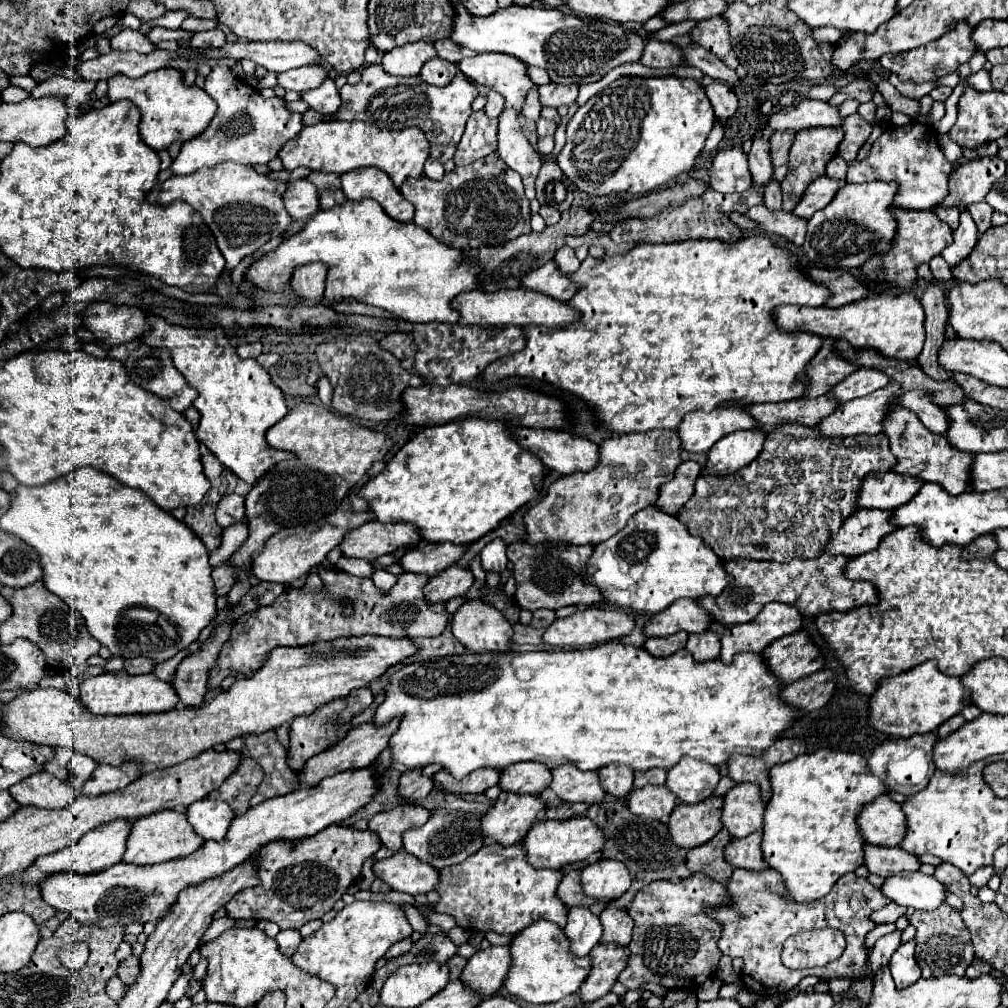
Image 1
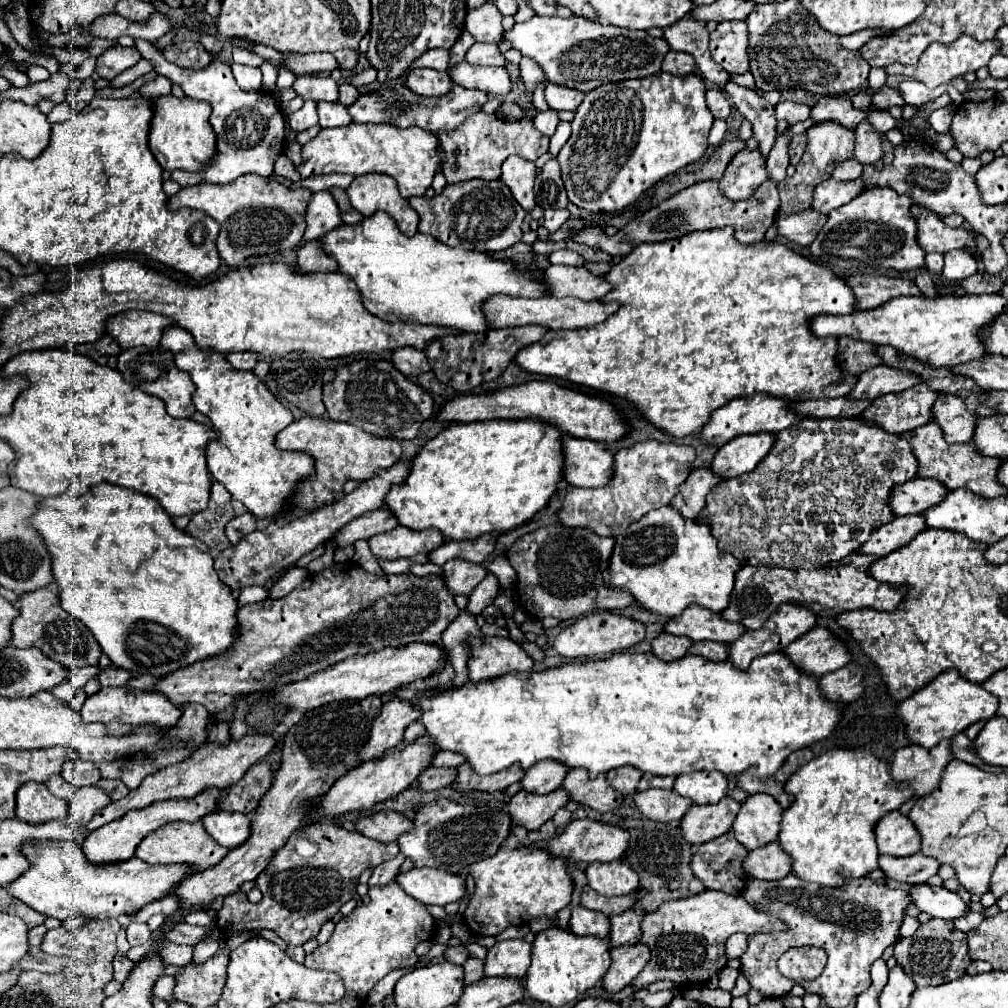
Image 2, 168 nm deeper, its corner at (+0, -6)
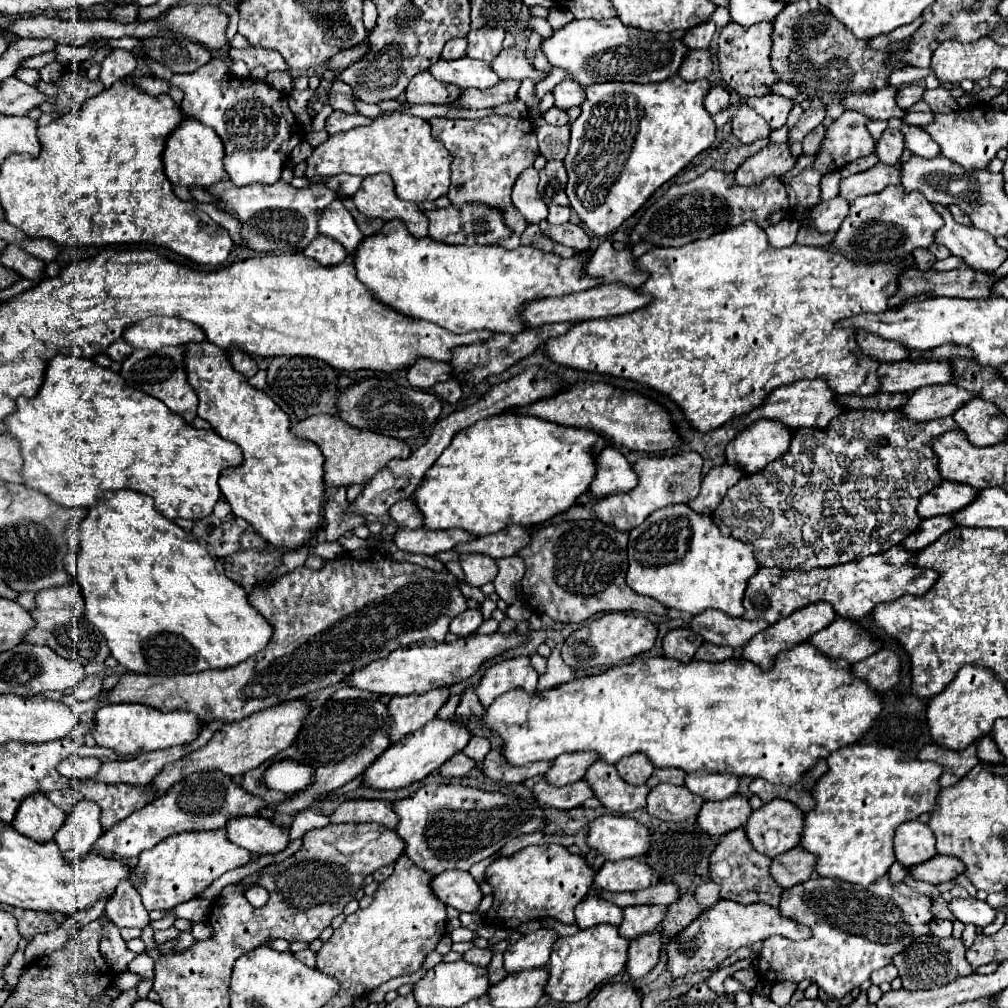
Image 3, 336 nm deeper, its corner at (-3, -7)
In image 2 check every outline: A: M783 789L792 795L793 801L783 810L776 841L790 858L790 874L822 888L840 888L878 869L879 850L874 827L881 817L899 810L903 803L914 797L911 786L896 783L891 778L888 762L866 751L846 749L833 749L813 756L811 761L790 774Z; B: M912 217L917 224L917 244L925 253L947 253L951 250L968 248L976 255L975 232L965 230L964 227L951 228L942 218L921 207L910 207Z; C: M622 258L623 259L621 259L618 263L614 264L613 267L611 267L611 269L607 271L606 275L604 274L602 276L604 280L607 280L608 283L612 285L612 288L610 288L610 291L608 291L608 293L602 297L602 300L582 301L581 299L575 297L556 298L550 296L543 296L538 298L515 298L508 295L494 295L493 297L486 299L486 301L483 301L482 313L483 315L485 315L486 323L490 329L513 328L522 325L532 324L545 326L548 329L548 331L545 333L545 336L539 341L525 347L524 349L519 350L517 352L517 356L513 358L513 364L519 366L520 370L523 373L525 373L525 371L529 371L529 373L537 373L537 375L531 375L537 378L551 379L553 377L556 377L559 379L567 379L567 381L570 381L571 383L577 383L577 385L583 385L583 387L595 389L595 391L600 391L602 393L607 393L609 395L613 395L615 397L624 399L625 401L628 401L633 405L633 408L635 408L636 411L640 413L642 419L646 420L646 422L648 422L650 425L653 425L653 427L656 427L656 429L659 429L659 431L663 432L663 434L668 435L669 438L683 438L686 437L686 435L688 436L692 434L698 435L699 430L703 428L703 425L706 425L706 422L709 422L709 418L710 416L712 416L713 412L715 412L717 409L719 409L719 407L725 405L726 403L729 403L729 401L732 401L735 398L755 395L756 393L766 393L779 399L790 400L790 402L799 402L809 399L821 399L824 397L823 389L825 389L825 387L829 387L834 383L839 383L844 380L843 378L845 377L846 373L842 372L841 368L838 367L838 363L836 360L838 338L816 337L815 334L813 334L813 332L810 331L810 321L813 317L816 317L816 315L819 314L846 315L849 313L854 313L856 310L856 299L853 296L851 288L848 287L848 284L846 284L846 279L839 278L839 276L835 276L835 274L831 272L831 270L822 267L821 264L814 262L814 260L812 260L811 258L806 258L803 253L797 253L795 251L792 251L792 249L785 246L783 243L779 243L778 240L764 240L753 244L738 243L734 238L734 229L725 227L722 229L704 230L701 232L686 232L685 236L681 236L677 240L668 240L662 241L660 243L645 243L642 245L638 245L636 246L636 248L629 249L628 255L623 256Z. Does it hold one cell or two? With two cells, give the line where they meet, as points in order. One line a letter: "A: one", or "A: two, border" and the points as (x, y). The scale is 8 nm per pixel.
A: one
B: one
C: two, border (601, 300), (614, 300), (618, 307), (600, 323), (586, 328), (548, 330)

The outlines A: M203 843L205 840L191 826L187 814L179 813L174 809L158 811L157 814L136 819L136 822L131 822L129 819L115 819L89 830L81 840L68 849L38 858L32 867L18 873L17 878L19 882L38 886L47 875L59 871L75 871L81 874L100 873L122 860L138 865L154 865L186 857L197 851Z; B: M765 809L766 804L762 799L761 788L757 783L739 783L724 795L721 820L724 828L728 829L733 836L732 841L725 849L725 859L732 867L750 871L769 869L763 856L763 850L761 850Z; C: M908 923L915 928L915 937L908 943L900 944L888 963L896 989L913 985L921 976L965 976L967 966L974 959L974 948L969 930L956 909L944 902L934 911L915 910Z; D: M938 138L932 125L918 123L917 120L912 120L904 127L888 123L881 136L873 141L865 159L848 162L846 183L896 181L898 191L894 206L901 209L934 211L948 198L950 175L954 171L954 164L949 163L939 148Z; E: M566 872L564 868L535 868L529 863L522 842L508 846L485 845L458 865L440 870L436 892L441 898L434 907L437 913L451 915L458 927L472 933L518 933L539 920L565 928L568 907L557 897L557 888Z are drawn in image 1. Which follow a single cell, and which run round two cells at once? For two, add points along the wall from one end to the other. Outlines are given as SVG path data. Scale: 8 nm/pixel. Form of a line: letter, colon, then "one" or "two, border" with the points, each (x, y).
A: two, border (132, 822), (125, 842), (122, 859)
B: two, border (761, 830), (740, 838), (733, 838)
C: two, border (914, 939), (914, 959), (922, 975)
D: one
E: one

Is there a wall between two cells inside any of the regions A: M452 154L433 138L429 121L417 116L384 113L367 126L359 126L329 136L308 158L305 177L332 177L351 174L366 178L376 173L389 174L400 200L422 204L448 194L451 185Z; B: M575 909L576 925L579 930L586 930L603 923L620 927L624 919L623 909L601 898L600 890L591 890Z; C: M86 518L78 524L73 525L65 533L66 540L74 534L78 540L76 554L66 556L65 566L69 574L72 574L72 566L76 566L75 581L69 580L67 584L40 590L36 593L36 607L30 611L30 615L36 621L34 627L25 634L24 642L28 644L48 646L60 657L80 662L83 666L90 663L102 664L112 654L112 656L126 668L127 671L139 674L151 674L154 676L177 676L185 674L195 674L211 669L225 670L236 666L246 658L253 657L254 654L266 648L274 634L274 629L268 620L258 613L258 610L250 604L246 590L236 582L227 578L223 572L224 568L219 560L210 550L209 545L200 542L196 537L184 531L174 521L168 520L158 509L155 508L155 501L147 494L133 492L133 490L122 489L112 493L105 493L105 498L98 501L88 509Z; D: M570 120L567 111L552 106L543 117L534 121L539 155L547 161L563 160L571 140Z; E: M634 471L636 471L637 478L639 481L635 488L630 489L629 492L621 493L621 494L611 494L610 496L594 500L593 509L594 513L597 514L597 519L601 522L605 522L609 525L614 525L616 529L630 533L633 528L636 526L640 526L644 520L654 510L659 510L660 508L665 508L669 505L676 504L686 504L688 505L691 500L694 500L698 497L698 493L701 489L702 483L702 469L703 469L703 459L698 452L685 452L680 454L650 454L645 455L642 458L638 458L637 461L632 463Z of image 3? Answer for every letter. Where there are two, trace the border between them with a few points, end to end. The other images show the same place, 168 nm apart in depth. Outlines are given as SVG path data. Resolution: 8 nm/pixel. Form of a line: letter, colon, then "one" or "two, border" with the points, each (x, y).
A: one
B: one
C: two, border (76, 580), (84, 599), (82, 615), (104, 636), (107, 648), (111, 653)
D: two, border (543, 117), (547, 123), (568, 125)
E: one

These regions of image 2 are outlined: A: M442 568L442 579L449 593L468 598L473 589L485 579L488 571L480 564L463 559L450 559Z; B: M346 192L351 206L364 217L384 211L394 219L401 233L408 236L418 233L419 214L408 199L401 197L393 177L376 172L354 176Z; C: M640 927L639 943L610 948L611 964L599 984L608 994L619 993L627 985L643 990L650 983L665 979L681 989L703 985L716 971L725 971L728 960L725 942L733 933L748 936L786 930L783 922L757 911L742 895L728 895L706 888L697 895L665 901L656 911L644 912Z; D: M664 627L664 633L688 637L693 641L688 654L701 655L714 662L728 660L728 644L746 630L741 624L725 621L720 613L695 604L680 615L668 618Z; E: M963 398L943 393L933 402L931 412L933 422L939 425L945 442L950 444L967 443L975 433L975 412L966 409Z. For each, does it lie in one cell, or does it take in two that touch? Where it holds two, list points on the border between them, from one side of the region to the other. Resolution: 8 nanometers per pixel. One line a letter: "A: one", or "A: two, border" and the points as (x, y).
A: one
B: one
C: two, border (639, 942), (649, 950), (650, 956), (642, 970), (630, 984)
D: two, border (693, 642), (696, 640), (716, 640), (727, 644)
E: one

